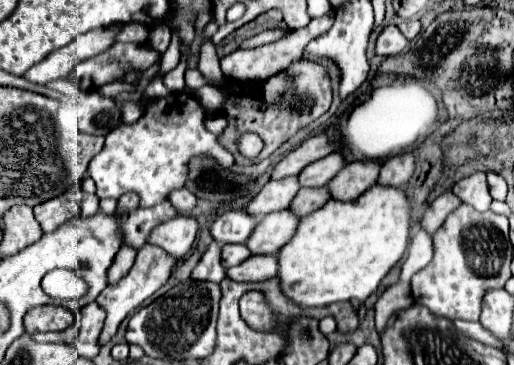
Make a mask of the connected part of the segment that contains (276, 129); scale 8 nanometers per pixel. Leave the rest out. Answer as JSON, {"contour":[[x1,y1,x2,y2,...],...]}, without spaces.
{"contour":[[302,58,300,62,294,62,288,72,294,76,294,82,298,86,298,98,296,92,288,92,284,98,284,104,280,108,268,108,264,110,264,100,262,100,262,84,260,82,230,82,226,84,226,80,210,80,210,84,220,86,226,94,228,94,228,104,220,110,220,114,228,120,228,128,222,132,220,142,234,154,236,164,252,164,252,160,240,156,238,148,236,148,236,140,244,134,244,132,260,132,260,136,264,136,264,152,260,152,260,156,256,156,256,164,264,158,268,158,280,144,284,144,288,138,292,138,300,128,308,126,310,122,318,120,332,102,332,90,330,90,330,78,326,74,326,70,312,62]]}

